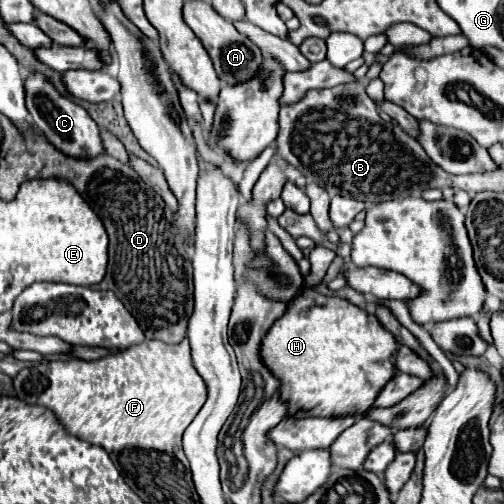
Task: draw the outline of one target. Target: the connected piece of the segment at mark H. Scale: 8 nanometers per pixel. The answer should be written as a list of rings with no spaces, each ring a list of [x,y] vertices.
[[[312,288],[300,290],[280,320],[272,324],[260,344],[262,364],[280,380],[280,400],[288,404],[290,416],[362,416],[372,408],[376,392],[394,376],[394,352],[398,342],[376,320],[374,314],[362,310],[342,298],[324,296]]]

